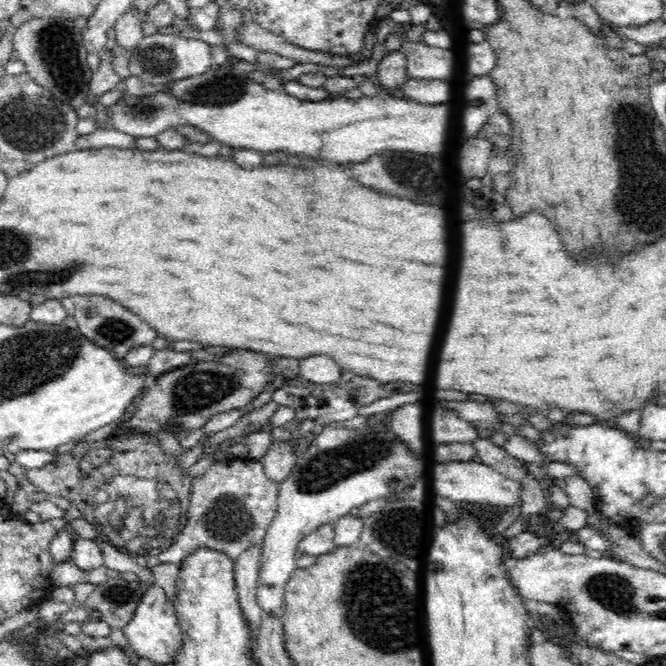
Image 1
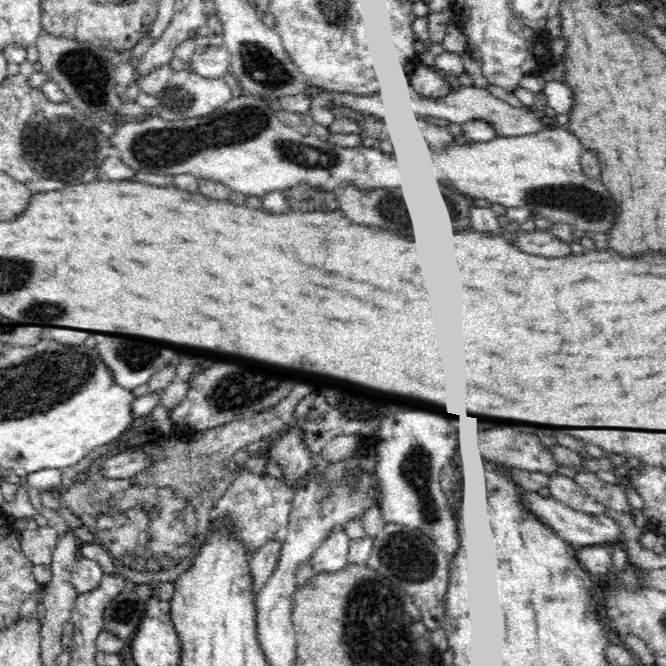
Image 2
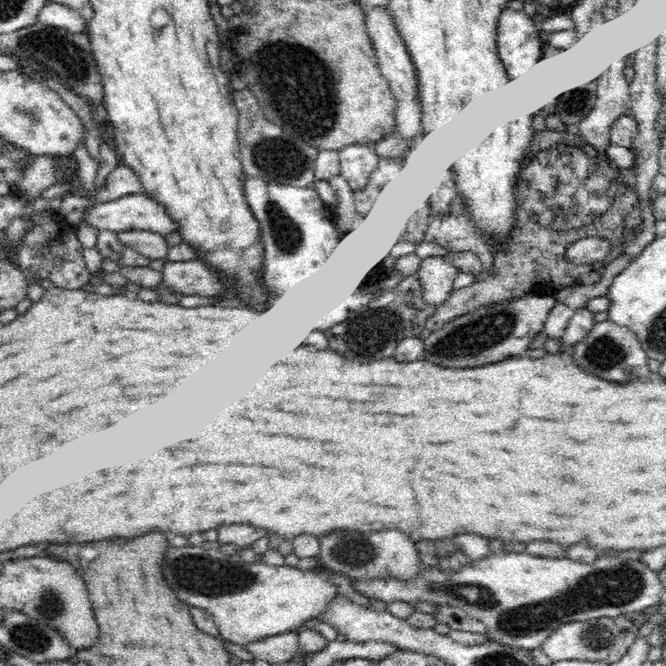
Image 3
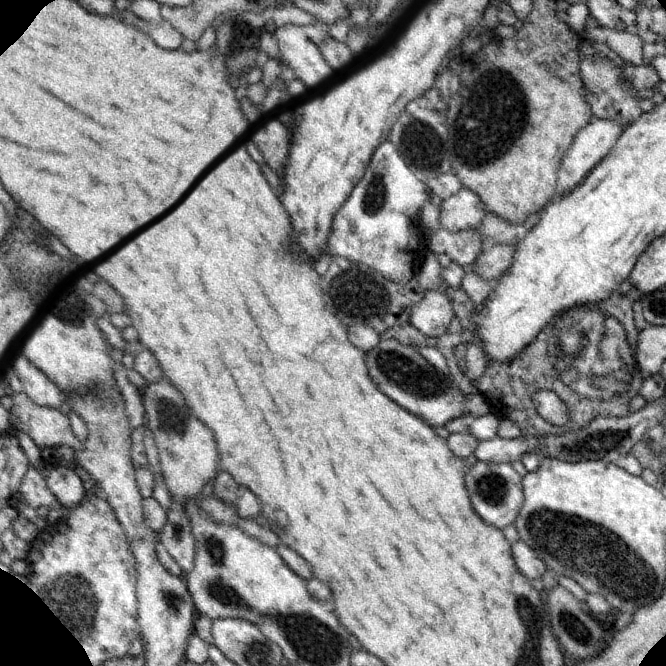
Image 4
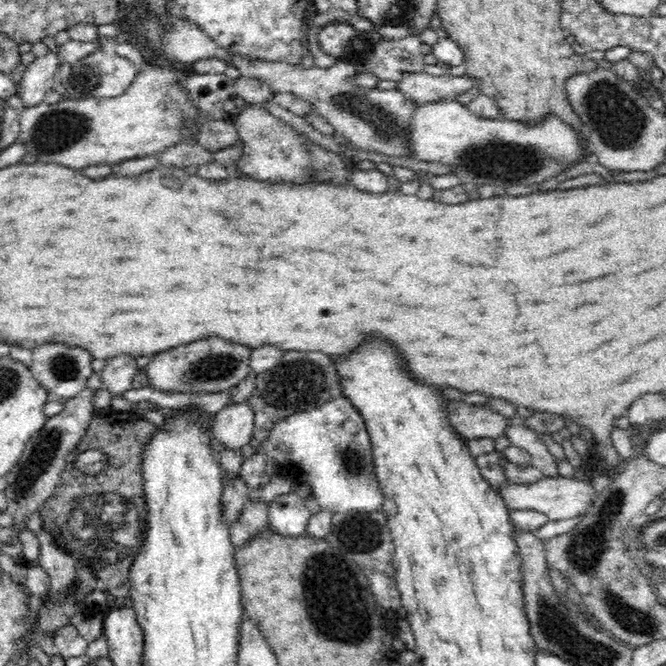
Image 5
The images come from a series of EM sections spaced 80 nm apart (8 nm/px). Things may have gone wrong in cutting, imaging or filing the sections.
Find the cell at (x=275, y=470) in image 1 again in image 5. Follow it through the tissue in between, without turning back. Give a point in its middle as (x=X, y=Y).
(x=233, y=426)

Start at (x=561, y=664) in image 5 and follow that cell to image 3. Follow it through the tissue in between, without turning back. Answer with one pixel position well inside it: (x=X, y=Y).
(x=55, y=14)

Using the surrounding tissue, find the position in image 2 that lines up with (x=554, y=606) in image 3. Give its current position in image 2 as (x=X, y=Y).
(x=213, y=134)

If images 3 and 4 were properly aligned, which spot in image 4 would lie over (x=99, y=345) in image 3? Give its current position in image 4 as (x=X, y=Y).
(x=195, y=135)

